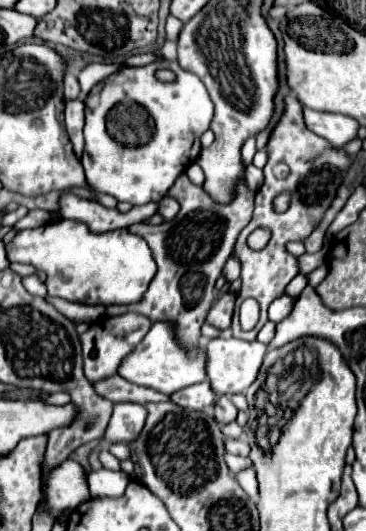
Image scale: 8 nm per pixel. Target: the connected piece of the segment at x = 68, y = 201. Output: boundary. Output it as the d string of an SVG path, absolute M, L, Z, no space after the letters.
M66 192L58 200L58 214L62 218L82 220L90 226L92 232L108 232L116 228L128 228L136 222L144 222L158 212L158 202L150 202L143 206L133 206L128 212L120 212L116 208L104 208L98 202L80 198L72 192Z

